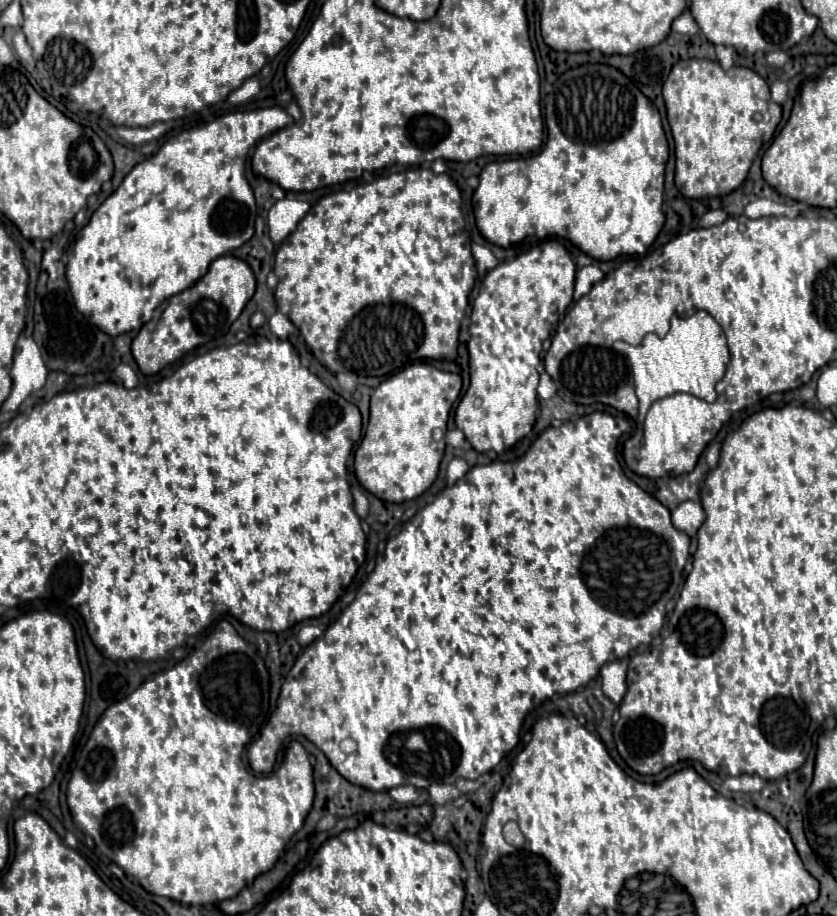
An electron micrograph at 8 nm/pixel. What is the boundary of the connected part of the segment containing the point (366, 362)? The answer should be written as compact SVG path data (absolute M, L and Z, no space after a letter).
M412 168L406 172L396 172L382 176L374 182L360 184L352 190L342 190L322 198L318 204L310 208L298 228L280 244L276 252L274 274L278 276L276 286L276 302L278 310L284 312L294 326L300 330L306 344L312 348L312 354L330 370L330 372L354 372L356 376L370 378L388 378L422 360L456 360L458 352L458 334L460 324L468 308L468 296L476 284L476 260L472 256L472 242L466 232L466 222L462 216L462 196L458 186L446 174L434 174L430 168Z

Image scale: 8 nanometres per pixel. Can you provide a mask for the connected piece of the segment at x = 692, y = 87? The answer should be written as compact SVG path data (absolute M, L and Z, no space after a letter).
M694 58L678 62L670 72L670 78L666 78L664 82L662 96L666 102L666 114L676 144L676 188L680 190L680 194L692 200L726 196L734 192L746 180L760 146L772 140L782 120L782 108L772 100L770 86L766 84L766 80L754 70L742 66L722 70L720 64L712 60Z

